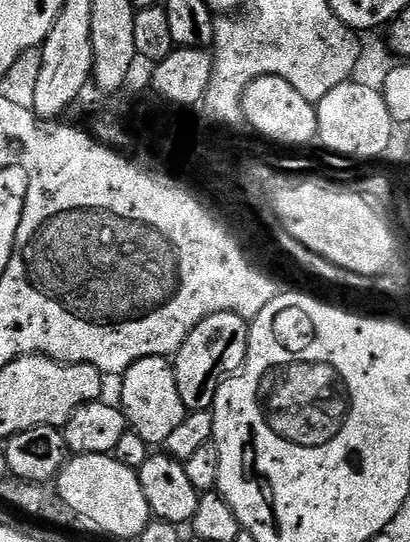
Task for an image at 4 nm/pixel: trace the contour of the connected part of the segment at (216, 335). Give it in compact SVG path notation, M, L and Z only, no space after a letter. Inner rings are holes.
M234 312L212 314L191 330L172 357L176 386L187 413L213 409L218 388L245 364L249 345L250 324L247 317L237 316Z

